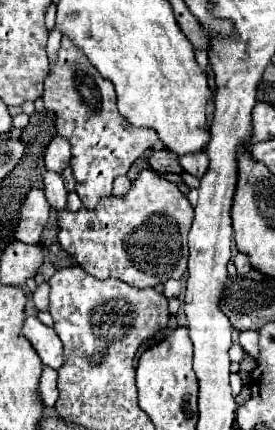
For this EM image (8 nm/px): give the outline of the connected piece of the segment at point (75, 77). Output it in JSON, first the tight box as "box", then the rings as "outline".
{"box":[42,36,158,208],"outline":[[[62,36],[56,60],[50,64],[42,98],[46,110],[56,114],[58,134],[72,144],[70,168],[76,178],[76,192],[86,208],[96,208],[100,198],[110,196],[114,178],[126,174],[130,164],[158,142],[156,132],[136,128],[120,116],[114,86],[98,74],[86,54],[68,36]]]}

